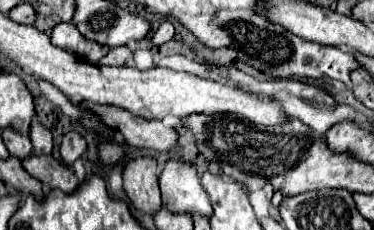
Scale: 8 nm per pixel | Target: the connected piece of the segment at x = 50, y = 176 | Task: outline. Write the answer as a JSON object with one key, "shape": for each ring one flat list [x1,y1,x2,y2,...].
{"shape":[[30,154,30,158,24,158,22,166,48,188,60,188,64,192,74,192,74,186,80,184,74,172,70,168,64,168,64,164,58,162,54,156]]}

